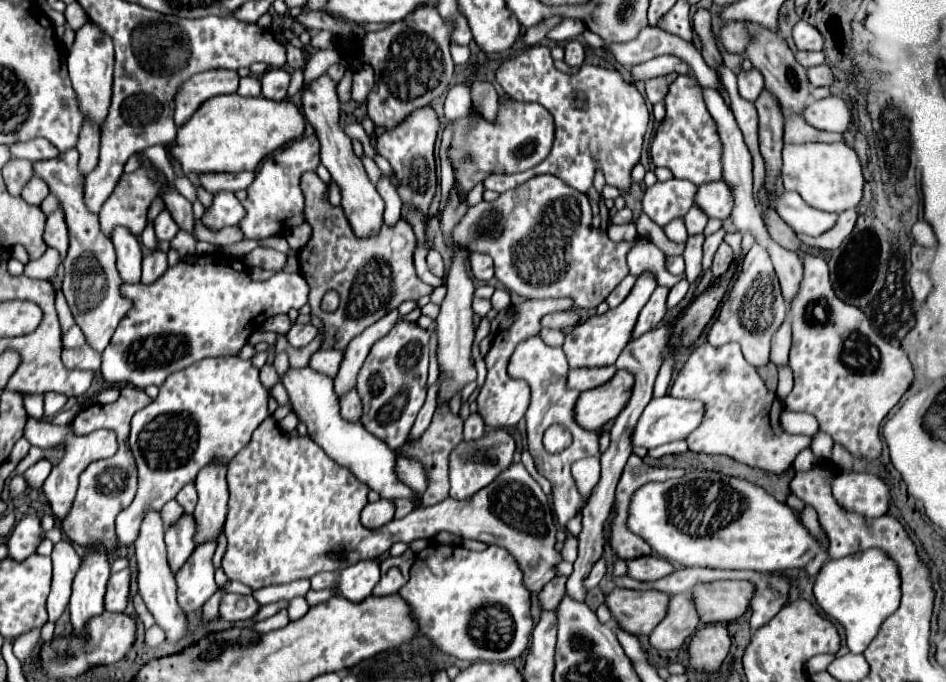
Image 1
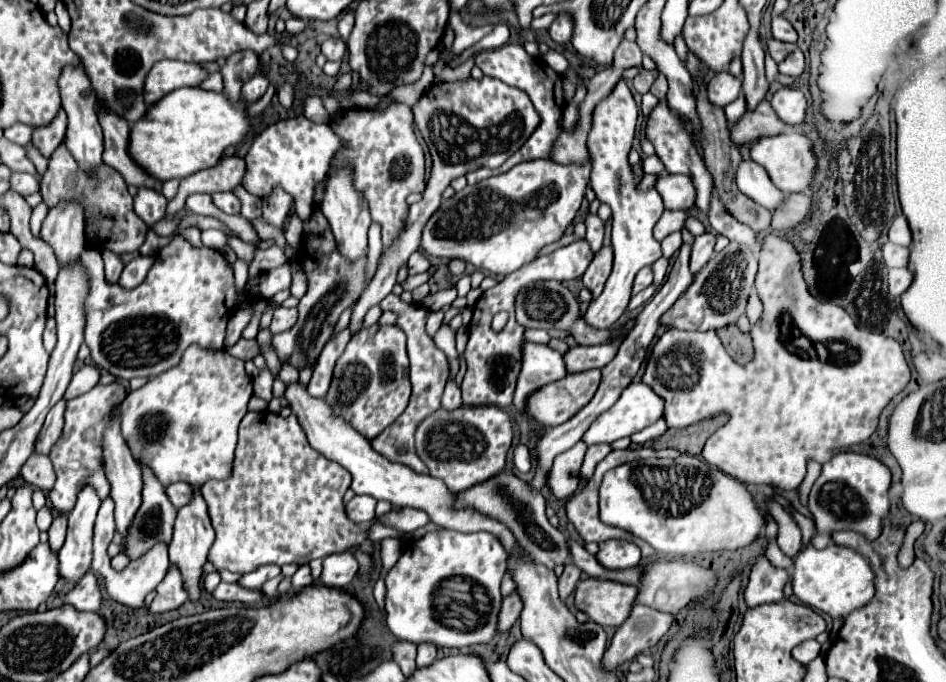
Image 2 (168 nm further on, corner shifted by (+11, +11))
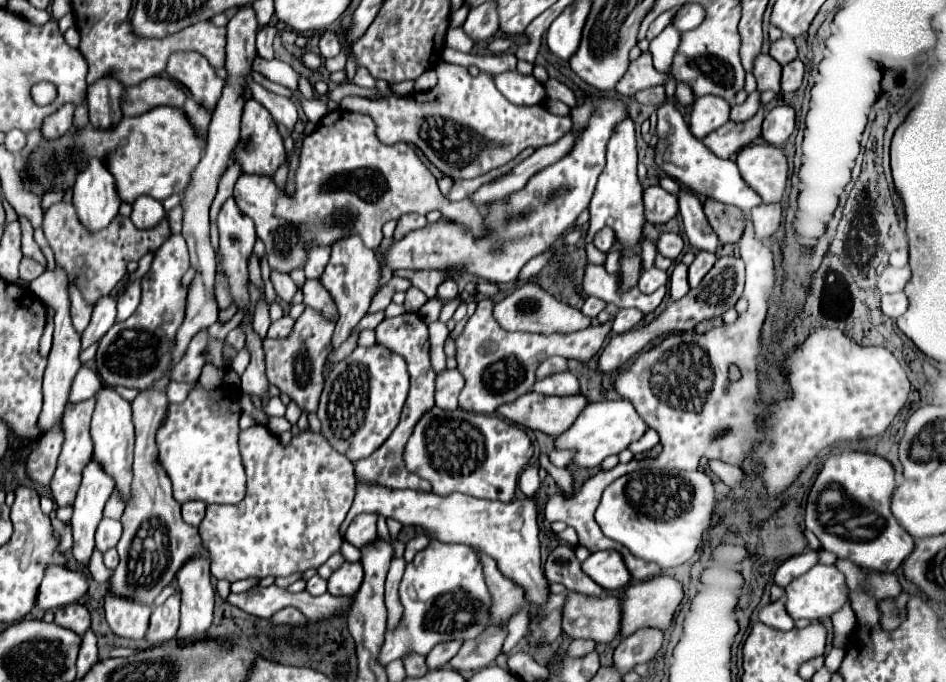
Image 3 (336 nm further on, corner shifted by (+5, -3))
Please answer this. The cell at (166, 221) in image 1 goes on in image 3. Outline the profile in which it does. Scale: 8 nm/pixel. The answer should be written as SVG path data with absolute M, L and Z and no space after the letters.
M141 197L133 203L133 213L131 213L131 221L135 223L135 227L139 229L151 229L155 225L159 225L163 219L167 217L161 201L157 199L149 199L149 197Z

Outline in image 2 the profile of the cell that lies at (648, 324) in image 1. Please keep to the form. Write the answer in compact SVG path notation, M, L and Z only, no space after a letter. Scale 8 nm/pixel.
M643 267L643 269L637 273L637 277L635 277L633 293L639 293L639 291L643 291L645 287L649 287L651 281L653 281L653 271L651 271L651 267Z

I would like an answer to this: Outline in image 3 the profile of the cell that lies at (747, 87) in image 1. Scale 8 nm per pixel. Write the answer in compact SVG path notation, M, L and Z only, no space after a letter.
M717 95L699 97L691 111L691 123L689 123L691 133L697 139L703 139L705 135L713 133L717 127L721 127L729 121L731 107L733 107L731 101L717 97Z

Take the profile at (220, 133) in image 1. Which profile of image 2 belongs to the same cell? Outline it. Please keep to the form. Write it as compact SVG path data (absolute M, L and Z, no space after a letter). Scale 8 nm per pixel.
M199 87L175 89L163 101L151 105L135 125L131 125L127 151L131 159L153 179L169 181L183 179L201 169L215 167L229 145L239 145L251 133L251 123L245 113L247 103L233 105L225 95L203 91Z

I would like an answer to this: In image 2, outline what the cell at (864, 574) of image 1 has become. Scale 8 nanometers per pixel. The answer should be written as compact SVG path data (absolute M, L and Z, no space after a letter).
M835 543L825 549L807 547L799 551L799 555L793 561L791 585L795 597L803 605L813 607L817 611L825 611L831 617L847 617L853 609L867 605L875 595L873 573L869 563L863 561L863 557L857 551L849 547L839 547Z

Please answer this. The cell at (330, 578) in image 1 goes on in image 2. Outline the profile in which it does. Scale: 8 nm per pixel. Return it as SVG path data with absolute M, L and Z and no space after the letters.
M301 565L301 567L295 571L295 575L291 577L291 581L293 581L293 591L301 591L303 587L315 583L315 579L311 577L309 565Z

